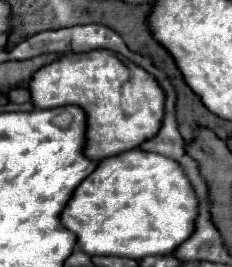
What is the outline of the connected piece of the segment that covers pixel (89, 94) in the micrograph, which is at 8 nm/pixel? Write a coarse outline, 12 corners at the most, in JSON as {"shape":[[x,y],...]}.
{"shape":[[111,50],[65,54],[29,82],[41,110],[85,112],[93,162],[157,134],[165,94]]}

